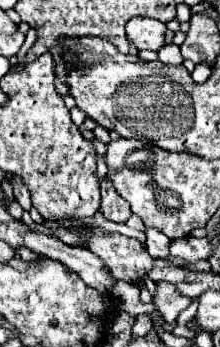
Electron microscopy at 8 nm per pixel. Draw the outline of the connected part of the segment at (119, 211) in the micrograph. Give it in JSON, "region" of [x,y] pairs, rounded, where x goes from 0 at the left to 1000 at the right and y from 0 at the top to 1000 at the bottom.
{"region":[[[468,510],[468,522],[459,522],[459,608],[468,608],[477,631],[532,637],[532,643],[577,637],[595,620],[586,585],[568,585],[568,573],[532,556],[532,545],[514,545],[514,533],[495,533],[486,510]]]}

